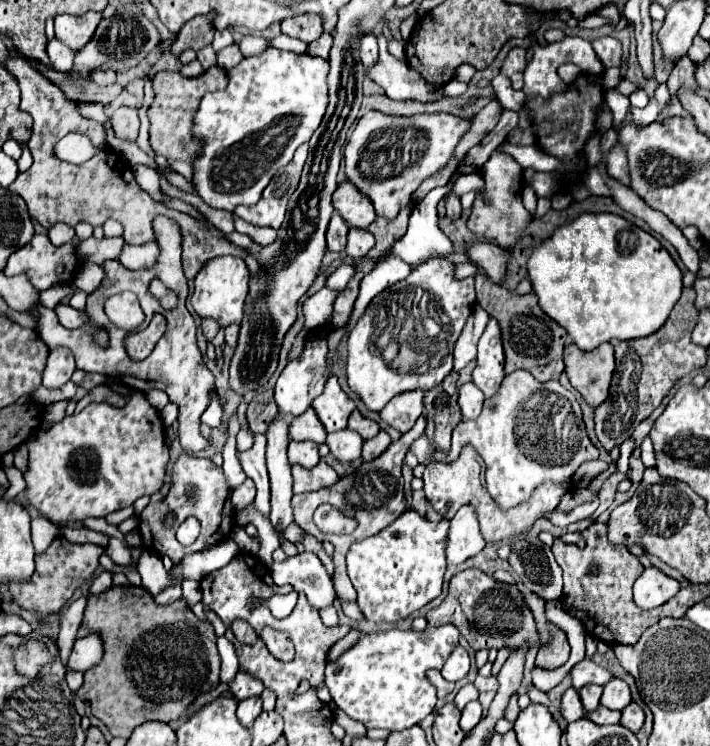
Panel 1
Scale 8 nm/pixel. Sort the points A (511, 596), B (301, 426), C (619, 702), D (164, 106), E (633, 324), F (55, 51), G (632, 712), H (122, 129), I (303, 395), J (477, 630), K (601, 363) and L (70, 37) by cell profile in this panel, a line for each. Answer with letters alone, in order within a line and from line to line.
A J
B
C
D
E
F
G
H
I
K
L

